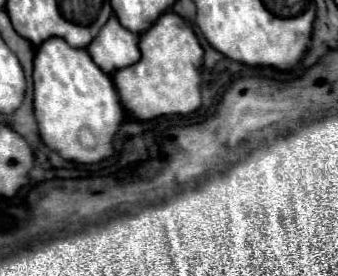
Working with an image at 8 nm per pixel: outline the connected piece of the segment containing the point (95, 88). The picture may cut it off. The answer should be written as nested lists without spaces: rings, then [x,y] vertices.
[[[59,37],[41,43],[35,55],[35,117],[43,143],[63,159],[97,163],[113,153],[113,137],[123,119],[123,105],[109,75],[101,73],[85,49],[73,49]]]

